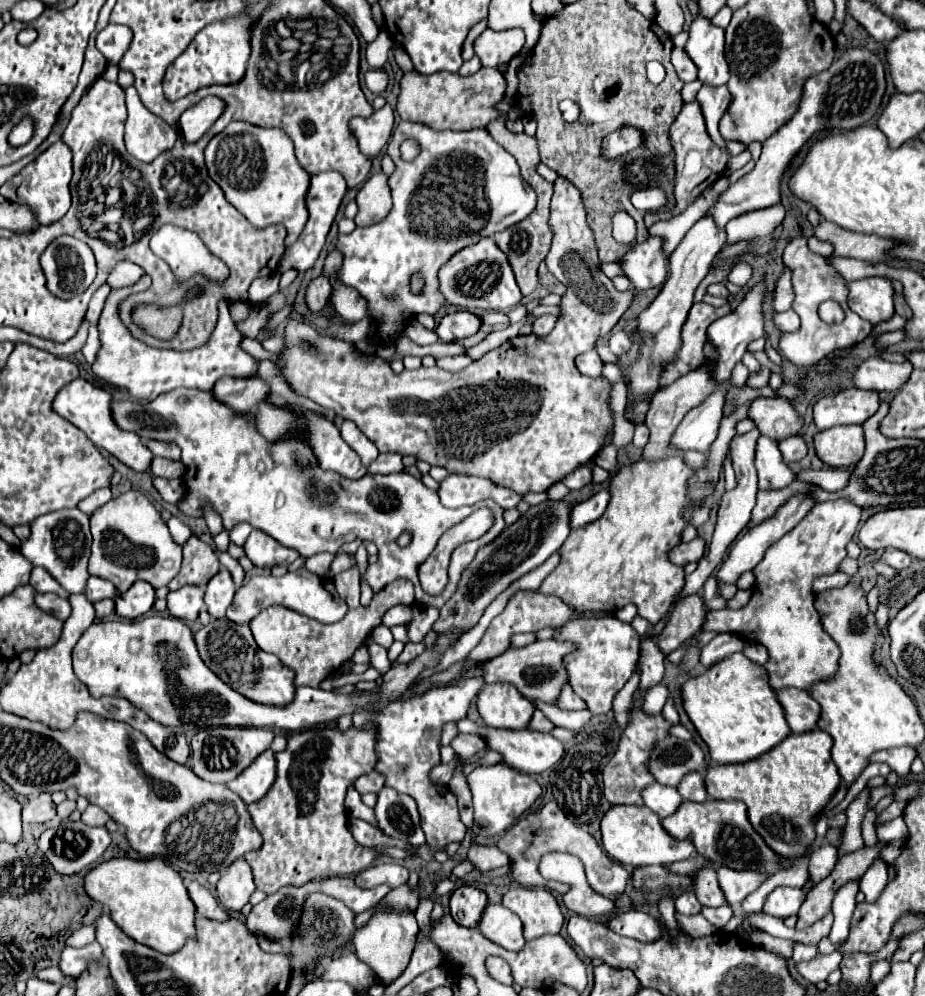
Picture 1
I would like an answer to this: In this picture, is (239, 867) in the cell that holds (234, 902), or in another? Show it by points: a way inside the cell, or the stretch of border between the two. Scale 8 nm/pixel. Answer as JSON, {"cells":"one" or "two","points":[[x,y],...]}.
{"cells":"one","points":[[235,884]]}

